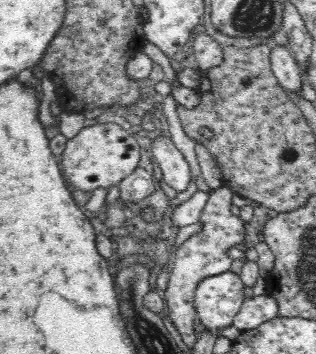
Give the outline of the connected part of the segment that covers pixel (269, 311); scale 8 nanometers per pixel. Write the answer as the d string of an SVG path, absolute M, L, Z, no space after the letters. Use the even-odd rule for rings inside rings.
M255 295L246 298L233 317L233 326L238 330L256 329L261 323L277 316L278 304L268 295Z

